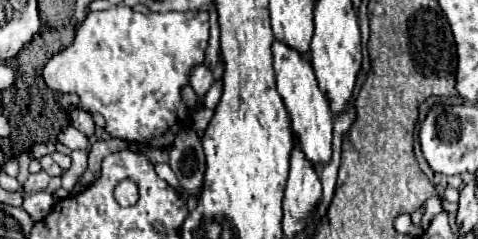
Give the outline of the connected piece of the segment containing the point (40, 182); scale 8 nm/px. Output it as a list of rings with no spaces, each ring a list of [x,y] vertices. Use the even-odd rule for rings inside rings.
[[[43,170],[37,172],[37,174],[29,174],[29,178],[27,178],[27,182],[23,184],[21,192],[23,192],[23,194],[29,194],[29,192],[41,192],[41,190],[47,188],[49,180],[51,180],[51,178],[49,178]]]

